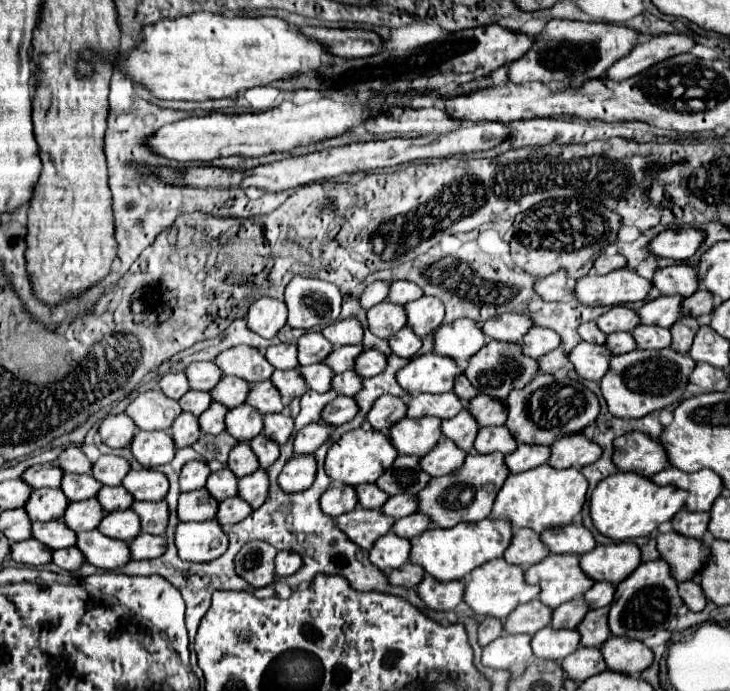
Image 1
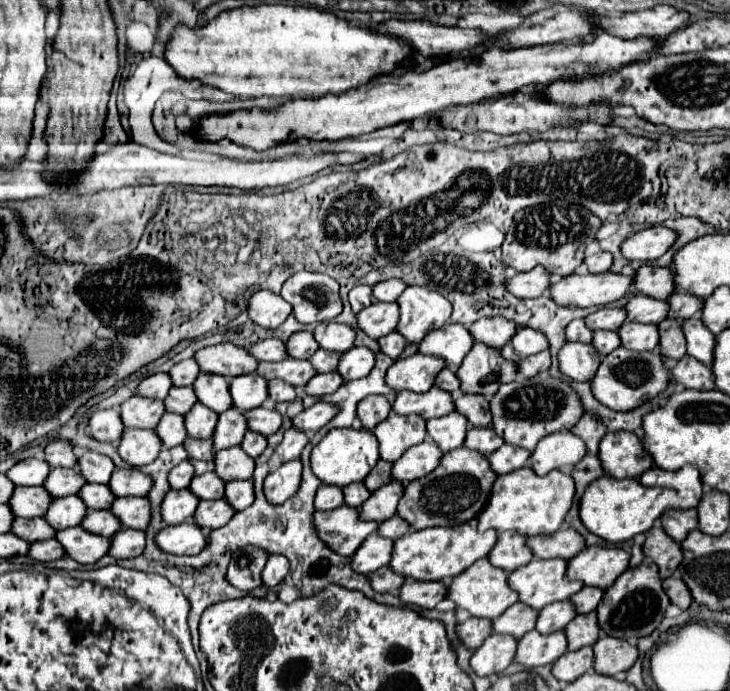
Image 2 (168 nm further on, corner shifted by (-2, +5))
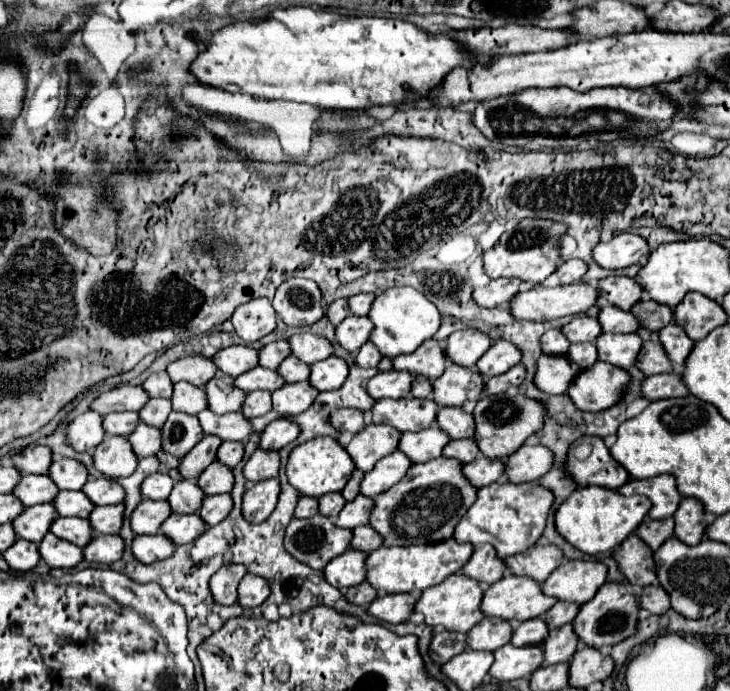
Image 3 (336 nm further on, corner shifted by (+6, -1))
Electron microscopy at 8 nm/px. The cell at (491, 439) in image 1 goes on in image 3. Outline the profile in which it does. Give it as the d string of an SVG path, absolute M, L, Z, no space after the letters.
M466 438L466 440L452 440L446 444L446 448L442 450L442 456L446 458L454 458L458 462L472 462L476 456L478 456L478 446L474 444L472 438Z

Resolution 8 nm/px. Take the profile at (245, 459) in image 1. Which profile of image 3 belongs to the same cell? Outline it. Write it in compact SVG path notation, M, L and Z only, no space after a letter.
M212 462L198 478L198 486L202 488L202 492L206 496L214 496L214 494L228 494L232 490L234 484L234 476L230 468L222 468L222 464Z

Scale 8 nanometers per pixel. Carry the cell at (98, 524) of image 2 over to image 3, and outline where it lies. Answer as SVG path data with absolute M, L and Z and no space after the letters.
M56 518L50 526L50 532L62 540L68 540L80 548L84 548L92 538L90 522L84 518Z

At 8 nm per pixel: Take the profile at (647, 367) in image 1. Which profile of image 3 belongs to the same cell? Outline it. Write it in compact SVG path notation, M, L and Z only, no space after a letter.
M596 362L572 380L566 394L578 410L600 412L620 400L620 394L628 382L630 376L626 370L614 368L612 364Z

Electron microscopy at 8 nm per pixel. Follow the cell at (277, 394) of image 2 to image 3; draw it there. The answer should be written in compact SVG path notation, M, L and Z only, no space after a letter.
M258 390L258 392L246 394L244 404L242 404L242 414L246 416L246 420L252 420L256 416L264 416L270 410L272 410L272 406L270 406L270 392Z

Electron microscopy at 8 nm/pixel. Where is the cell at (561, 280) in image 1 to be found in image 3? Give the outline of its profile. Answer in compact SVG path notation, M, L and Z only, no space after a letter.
M498 278L490 284L476 288L472 292L472 300L482 308L494 308L494 306L506 306L510 302L510 296L518 294L518 286L522 282L514 278Z

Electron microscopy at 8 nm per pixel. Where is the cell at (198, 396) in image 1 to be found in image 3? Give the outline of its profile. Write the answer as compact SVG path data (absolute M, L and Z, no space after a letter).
M154 398L154 400L148 400L148 404L144 404L144 408L138 414L140 414L140 422L160 428L166 422L166 416L170 412L172 408L166 398Z

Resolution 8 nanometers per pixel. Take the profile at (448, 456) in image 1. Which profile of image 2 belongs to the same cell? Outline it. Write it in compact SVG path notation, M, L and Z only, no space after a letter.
M426 438L422 444L406 450L396 462L394 462L394 480L396 482L406 482L406 480L416 480L424 478L426 474L434 472L440 466L444 452L440 446Z

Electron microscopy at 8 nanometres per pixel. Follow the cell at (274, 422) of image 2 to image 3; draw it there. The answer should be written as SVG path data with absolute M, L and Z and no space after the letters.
M202 410L198 414L198 420L200 420L200 426L202 426L204 434L218 436L220 440L244 442L252 434L250 422L240 412L218 416L218 414L210 412L210 410Z

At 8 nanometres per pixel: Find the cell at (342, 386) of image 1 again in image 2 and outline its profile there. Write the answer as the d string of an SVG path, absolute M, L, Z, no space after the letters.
M340 372L316 374L316 376L306 384L304 392L306 392L306 394L314 394L314 396L324 396L324 394L336 392L342 384L344 384L344 378L340 376Z

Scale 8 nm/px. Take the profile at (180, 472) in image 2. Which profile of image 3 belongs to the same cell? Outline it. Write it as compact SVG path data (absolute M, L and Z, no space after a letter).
M152 474L148 478L144 478L144 482L140 484L140 494L142 498L148 500L166 500L166 496L170 496L174 486L174 480L170 476L162 476L162 474Z

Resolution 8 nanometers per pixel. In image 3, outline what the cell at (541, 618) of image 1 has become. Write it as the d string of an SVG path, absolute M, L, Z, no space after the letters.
M480 620L468 634L466 634L466 648L468 650L488 650L494 652L510 642L512 626L506 620Z

